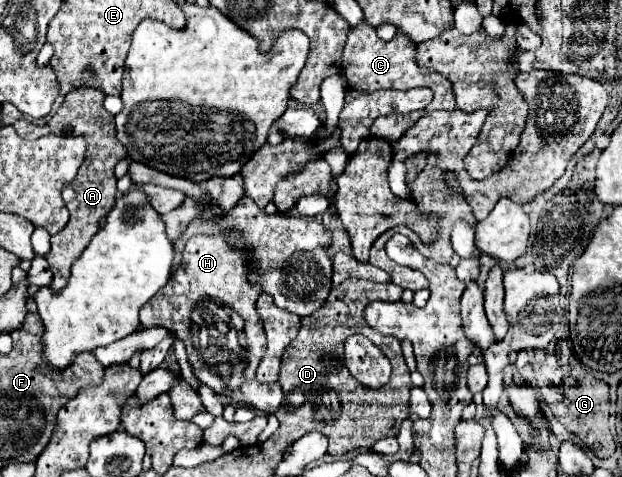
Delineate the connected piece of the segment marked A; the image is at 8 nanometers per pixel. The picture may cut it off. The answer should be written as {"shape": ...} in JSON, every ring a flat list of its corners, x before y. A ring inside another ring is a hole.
{"shape":[[77,88,77,90,73,90,65,96,61,108,57,110,57,114,45,126,33,126,33,124,23,120,21,128,19,128,19,132,27,132,25,140,35,140,35,138,47,136,51,132,59,132,59,130,67,130,71,134,81,134,81,136,87,138,85,162,81,164,81,170,77,174,75,182,69,184,67,188,63,188,63,200,65,200,69,214,71,214,69,222,59,234,51,236,51,250,45,256,45,260,47,260,51,272,53,272,53,280,49,284,49,288,53,292,61,292,67,286,73,262,81,256,81,252,89,244,91,236,97,232,97,226,103,222,103,218,109,214,109,210,115,204,115,196,117,196,115,182,117,182,117,178,113,176,113,168,119,160,123,160,127,156,127,150,115,138,113,114,109,114,105,110,103,98,105,98,105,94,101,90]]}

